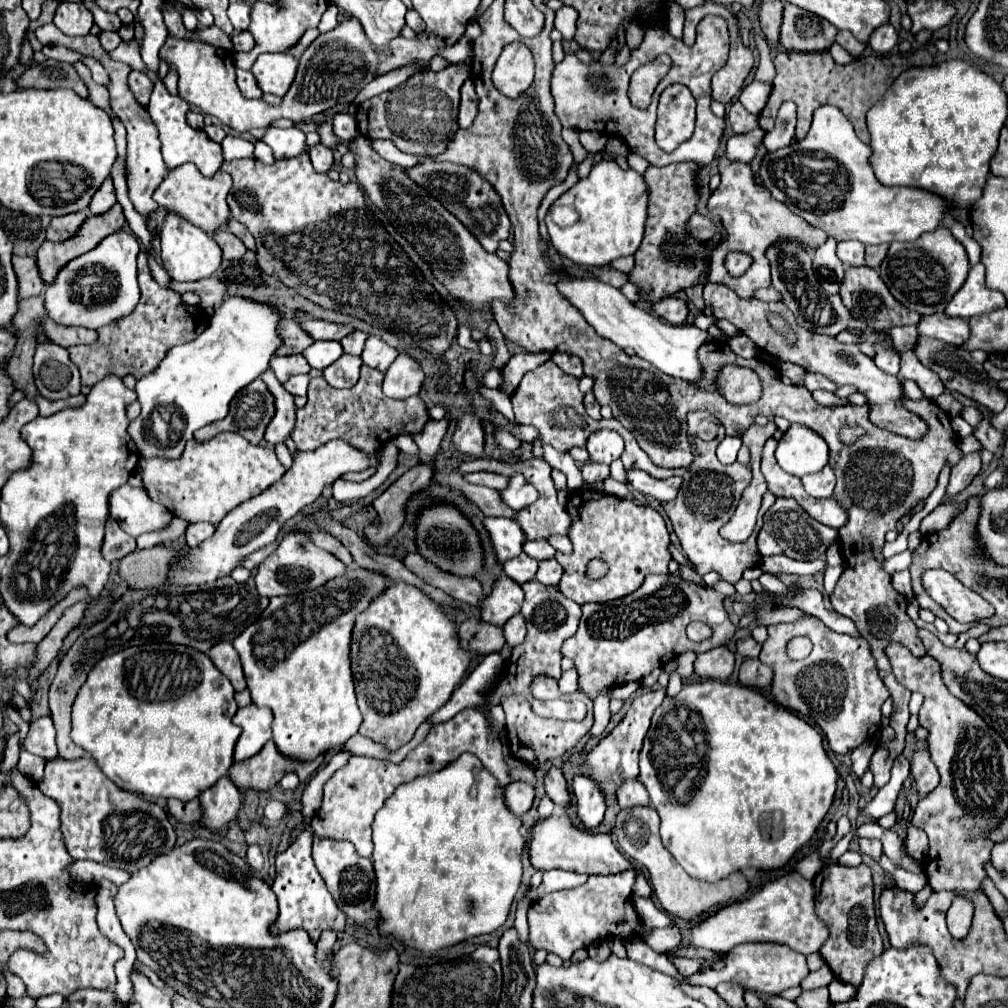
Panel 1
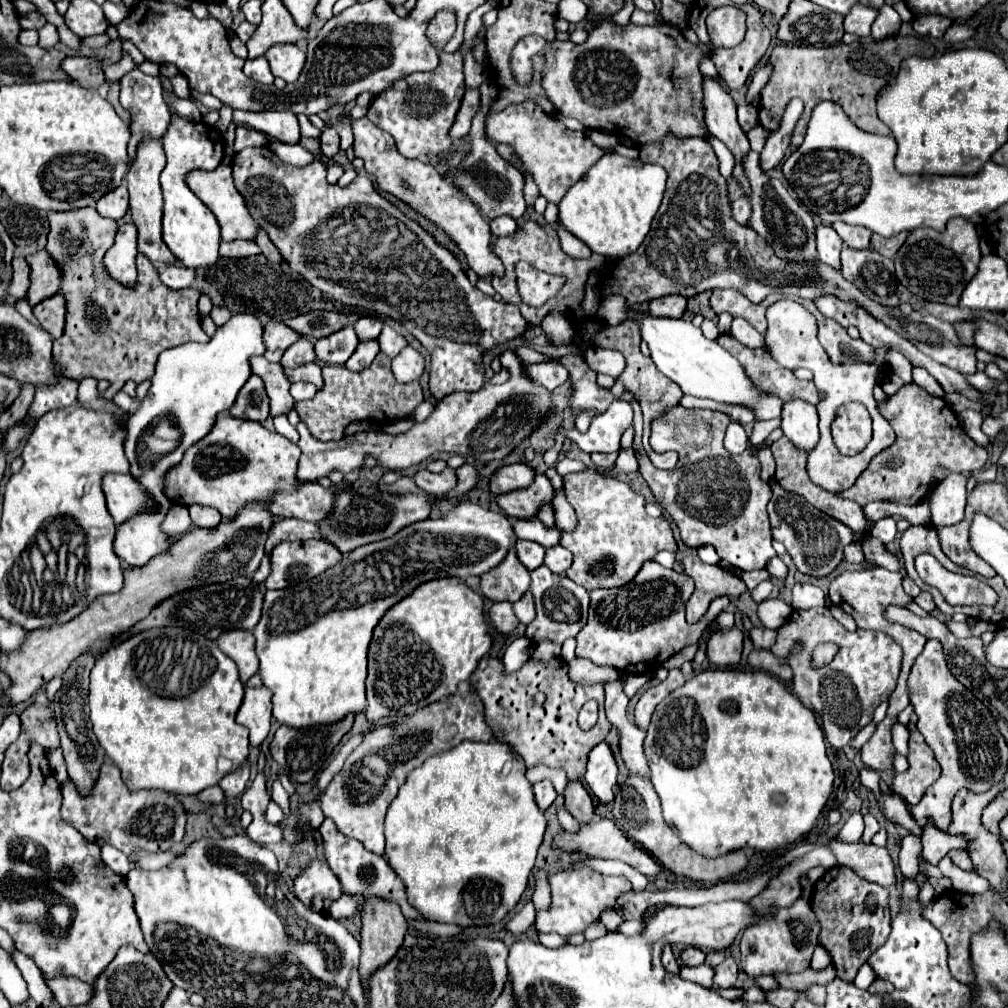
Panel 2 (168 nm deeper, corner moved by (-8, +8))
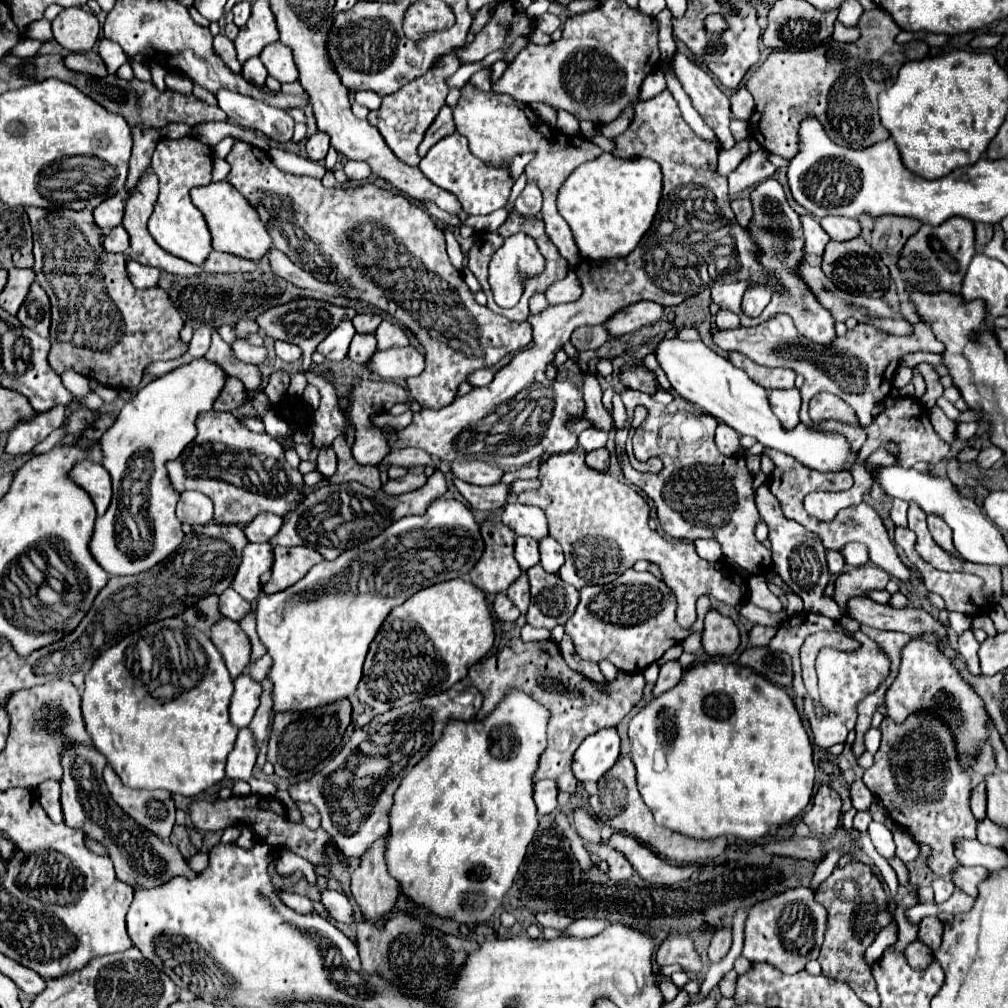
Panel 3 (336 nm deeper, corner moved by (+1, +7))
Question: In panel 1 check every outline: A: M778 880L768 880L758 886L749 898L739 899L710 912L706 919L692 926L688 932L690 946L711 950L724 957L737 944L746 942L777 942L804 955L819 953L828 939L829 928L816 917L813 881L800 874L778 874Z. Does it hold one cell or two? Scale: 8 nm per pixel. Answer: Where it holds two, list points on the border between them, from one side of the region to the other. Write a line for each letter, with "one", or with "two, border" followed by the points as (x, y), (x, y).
A: one

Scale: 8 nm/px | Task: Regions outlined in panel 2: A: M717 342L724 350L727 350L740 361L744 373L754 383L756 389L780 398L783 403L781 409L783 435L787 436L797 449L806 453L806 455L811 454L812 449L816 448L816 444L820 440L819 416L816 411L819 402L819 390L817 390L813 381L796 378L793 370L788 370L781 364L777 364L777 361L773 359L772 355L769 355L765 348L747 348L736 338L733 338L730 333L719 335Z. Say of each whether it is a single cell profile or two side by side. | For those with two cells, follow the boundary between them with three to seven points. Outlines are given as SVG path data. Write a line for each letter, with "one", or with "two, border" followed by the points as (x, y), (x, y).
A: two, border (783, 403), (790, 399), (803, 399), (815, 406)

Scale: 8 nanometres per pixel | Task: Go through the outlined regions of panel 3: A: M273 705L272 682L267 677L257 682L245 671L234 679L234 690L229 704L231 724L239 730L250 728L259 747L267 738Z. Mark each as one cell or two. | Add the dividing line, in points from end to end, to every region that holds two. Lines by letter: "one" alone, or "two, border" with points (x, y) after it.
A: two, border (260, 682), (261, 695), (259, 703), (248, 727)

